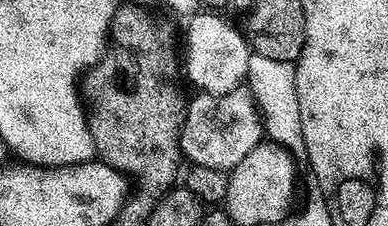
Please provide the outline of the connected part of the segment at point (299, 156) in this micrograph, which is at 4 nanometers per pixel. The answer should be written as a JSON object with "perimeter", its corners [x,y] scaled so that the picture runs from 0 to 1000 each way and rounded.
{"perimeter":[[[649,239],[639,257],[631,367],[652,429],[657,473],[665,478],[665,509],[675,518],[683,615],[701,642],[737,659],[760,712],[786,712],[789,650],[773,558],[773,451],[763,434],[758,283],[742,270],[711,274],[709,261]]]}

